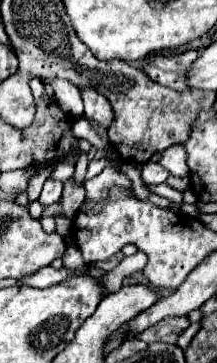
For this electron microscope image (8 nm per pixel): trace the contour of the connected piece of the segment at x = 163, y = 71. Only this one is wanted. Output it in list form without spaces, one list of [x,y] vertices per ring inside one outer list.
[[[185,51],[173,57],[163,57],[163,55],[155,55],[143,69],[145,75],[149,75],[155,83],[175,89],[175,91],[183,91],[187,89],[185,83],[185,75],[191,67],[191,63],[197,59],[199,51]]]

